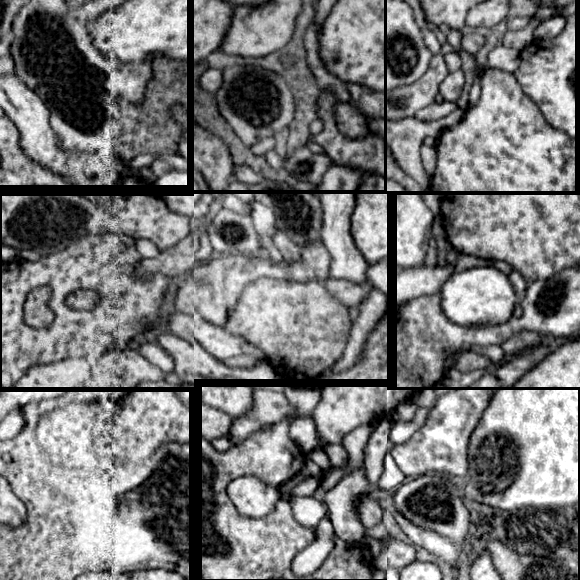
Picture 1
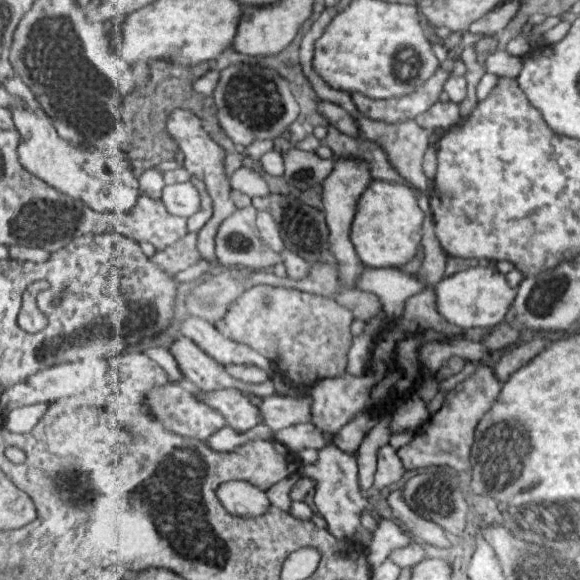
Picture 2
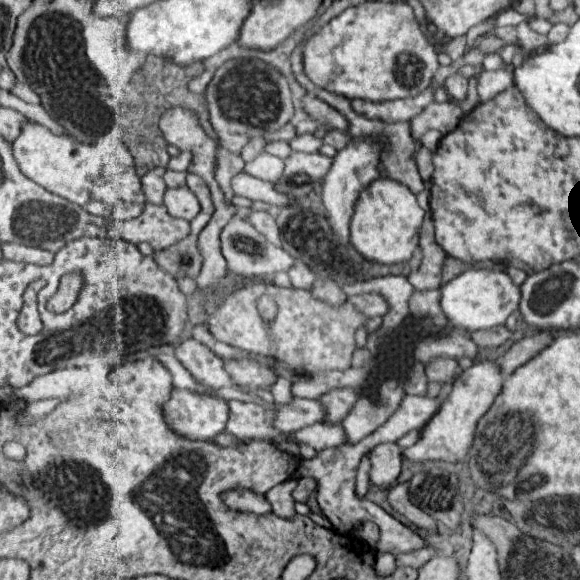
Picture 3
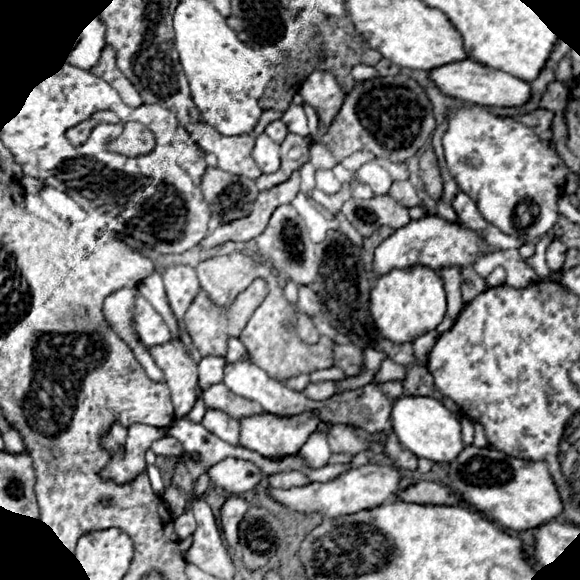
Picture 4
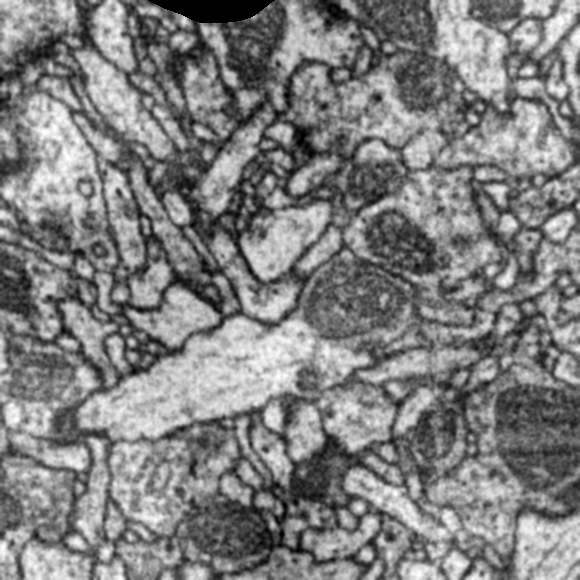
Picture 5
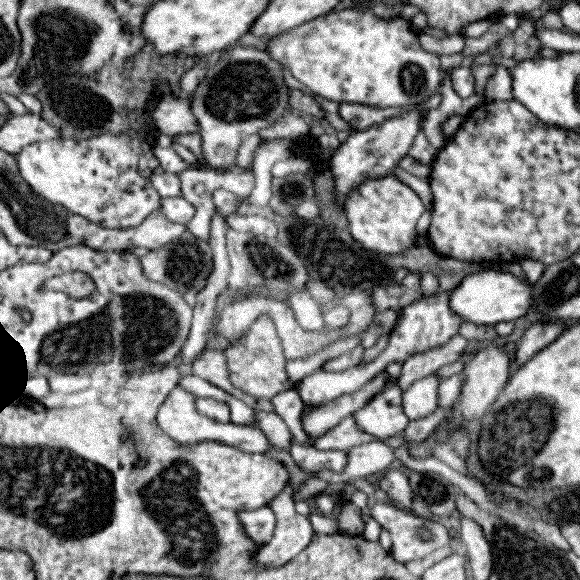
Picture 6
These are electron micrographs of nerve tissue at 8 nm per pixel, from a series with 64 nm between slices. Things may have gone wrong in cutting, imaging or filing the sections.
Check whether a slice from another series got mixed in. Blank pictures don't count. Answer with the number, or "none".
5

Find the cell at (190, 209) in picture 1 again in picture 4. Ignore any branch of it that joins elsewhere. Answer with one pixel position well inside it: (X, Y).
(266, 156)

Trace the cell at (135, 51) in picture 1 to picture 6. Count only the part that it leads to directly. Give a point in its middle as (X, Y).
(208, 18)

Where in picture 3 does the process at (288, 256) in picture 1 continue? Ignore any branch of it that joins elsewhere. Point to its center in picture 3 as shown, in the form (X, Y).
(303, 279)

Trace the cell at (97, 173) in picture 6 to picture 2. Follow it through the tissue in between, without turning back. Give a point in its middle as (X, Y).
(101, 179)

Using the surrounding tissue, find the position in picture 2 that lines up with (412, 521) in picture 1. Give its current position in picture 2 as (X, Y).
(414, 518)

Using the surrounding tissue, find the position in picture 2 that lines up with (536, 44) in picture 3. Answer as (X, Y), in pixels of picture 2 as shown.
(536, 44)

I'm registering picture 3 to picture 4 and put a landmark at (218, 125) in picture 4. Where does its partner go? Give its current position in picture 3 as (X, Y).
(125, 218)

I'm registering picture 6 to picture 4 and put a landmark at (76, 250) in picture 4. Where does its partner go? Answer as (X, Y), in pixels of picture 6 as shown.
(106, 407)

